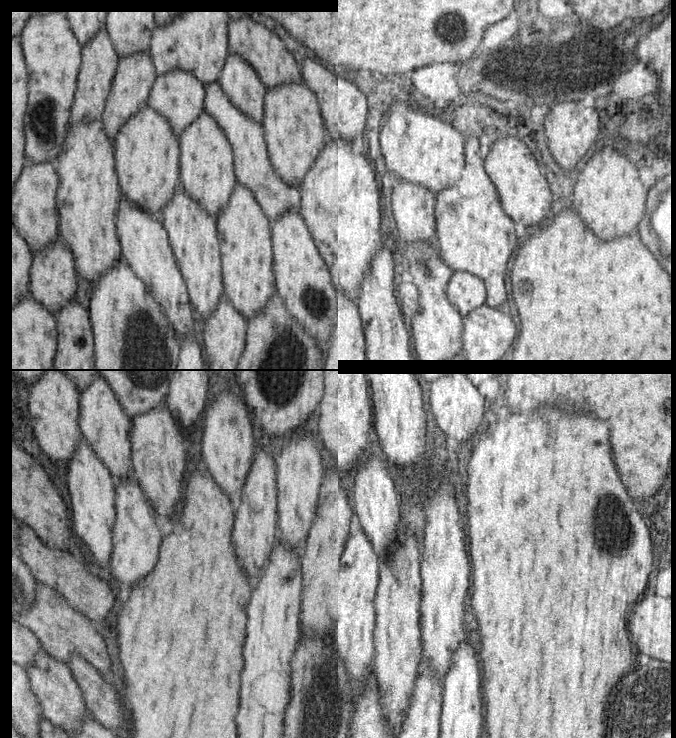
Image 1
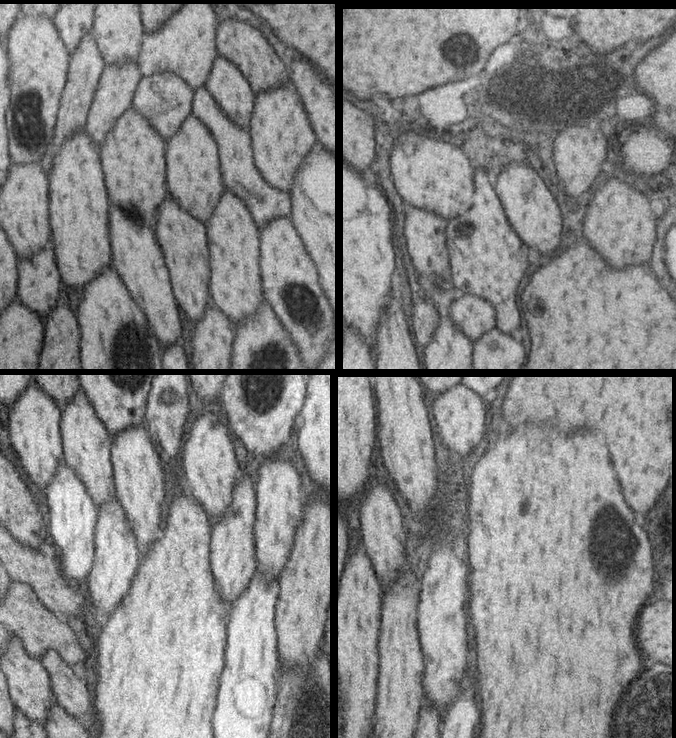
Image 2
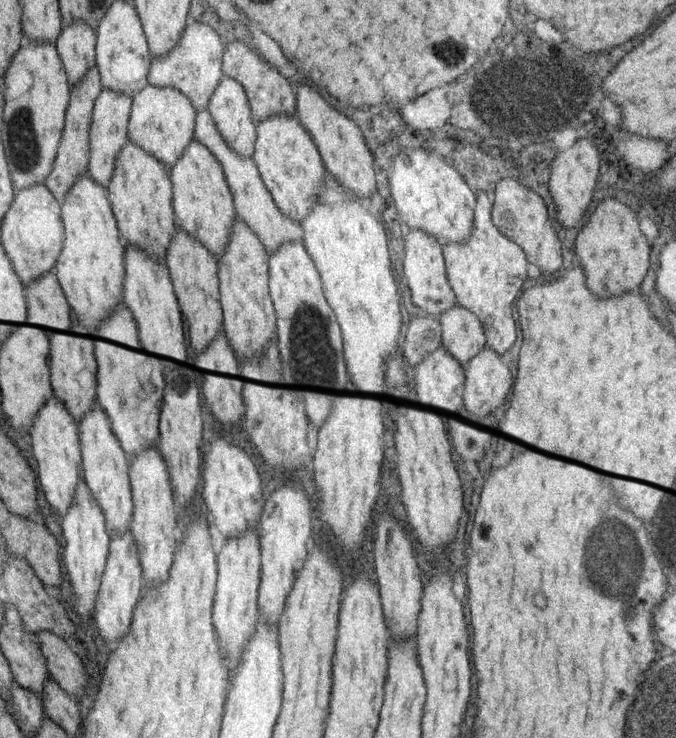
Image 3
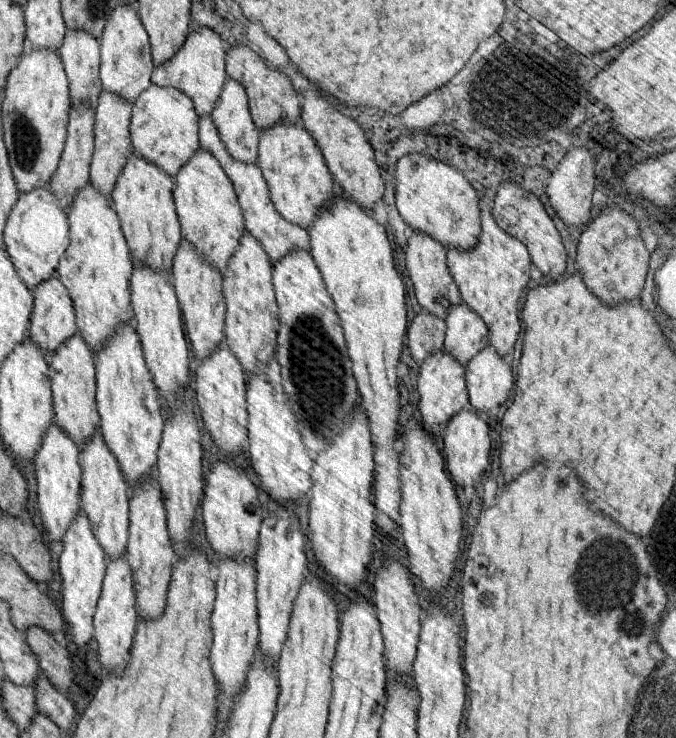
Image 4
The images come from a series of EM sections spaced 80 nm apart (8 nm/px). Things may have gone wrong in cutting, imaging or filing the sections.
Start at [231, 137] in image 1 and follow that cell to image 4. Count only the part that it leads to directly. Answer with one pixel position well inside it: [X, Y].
[261, 220]

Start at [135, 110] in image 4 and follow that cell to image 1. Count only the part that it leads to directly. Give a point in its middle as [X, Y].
[175, 95]

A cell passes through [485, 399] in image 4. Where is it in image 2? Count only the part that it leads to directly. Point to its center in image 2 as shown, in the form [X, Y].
[497, 359]

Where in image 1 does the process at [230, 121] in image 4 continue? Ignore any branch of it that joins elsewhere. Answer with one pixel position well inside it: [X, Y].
[240, 84]

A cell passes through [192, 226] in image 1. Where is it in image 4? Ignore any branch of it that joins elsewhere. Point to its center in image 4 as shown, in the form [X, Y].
[197, 284]

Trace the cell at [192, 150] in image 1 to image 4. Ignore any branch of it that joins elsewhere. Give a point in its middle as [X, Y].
[211, 220]

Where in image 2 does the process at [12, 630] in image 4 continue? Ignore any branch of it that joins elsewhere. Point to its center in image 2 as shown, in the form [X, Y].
[28, 683]

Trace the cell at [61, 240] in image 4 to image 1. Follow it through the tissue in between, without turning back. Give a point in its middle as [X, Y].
[32, 205]

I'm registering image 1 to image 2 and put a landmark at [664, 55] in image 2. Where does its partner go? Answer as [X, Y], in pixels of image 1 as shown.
[654, 36]

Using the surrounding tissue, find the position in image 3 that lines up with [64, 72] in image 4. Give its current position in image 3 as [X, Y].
[62, 79]

